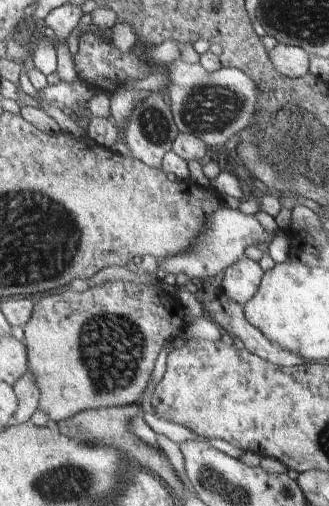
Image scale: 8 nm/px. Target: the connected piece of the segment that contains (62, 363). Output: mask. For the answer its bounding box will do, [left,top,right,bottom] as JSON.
[23,280,187,425]

